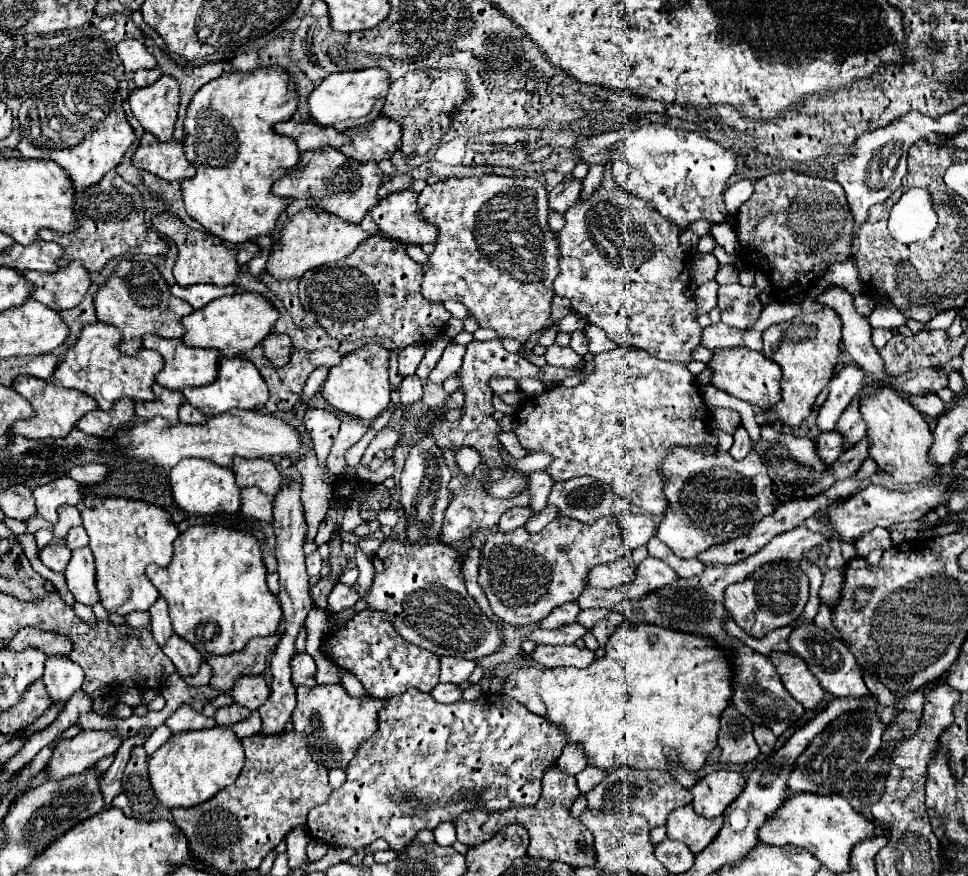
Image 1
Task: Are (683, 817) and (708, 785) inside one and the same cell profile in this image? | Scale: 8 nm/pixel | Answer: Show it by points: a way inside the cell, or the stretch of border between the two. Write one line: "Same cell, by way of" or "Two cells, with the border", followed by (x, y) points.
Two cells, with the border (691, 803), (693, 805), (693, 810), (699, 816), (704, 816), (705, 818), (711, 819), (723, 815)

